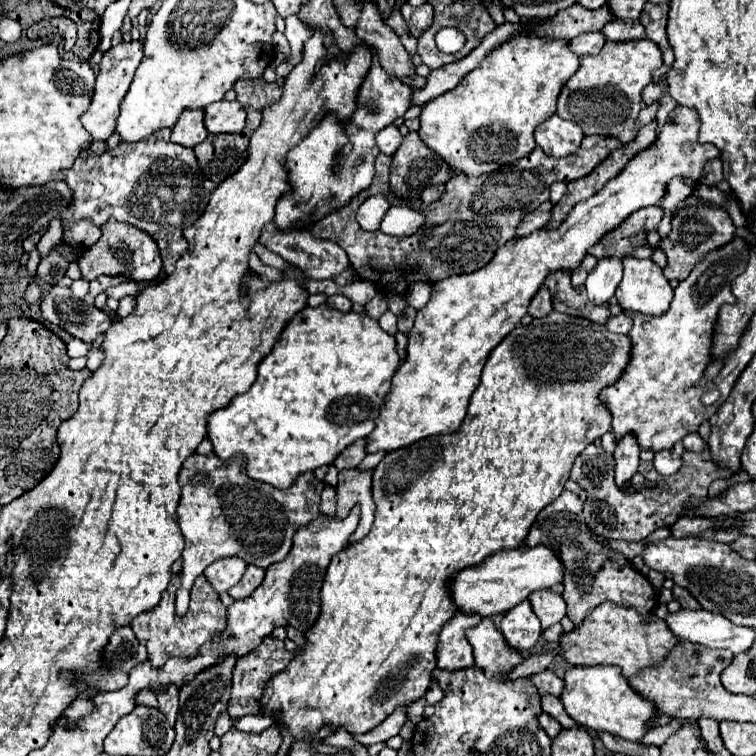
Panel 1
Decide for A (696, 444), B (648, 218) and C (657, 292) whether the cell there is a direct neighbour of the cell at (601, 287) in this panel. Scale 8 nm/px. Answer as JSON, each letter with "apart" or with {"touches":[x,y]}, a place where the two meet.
{"A":"apart","B":{"touches":[610,256]},"C":{"touches":[621,276]}}

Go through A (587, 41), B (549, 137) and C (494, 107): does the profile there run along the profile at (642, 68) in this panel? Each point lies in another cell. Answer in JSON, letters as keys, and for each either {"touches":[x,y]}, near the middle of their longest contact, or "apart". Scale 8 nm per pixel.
{"A":{"touches":[595,53]},"B":{"touches":[572,121]},"C":{"touches":[566,82]}}

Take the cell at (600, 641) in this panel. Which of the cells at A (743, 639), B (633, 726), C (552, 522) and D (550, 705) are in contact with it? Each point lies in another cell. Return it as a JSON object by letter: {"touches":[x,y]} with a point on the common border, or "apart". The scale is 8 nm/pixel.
{"A":{"touches":[671,629]},"B":{"touches":[602,664]},"C":{"touches":[616,603]},"D":"apart"}

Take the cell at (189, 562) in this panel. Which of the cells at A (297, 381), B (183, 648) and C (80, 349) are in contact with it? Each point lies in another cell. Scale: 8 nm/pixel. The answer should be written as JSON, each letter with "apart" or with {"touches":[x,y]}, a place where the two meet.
{"A":{"touches":[247,471]},"B":{"touches":[189,598]},"C":"apart"}

